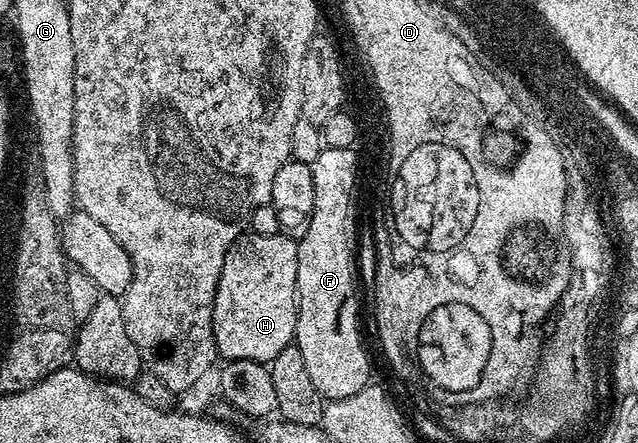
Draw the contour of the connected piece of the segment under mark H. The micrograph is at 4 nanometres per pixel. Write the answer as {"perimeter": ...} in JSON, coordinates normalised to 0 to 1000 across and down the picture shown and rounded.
{"perimeter":[[[384,526],[367,544],[348,598],[348,625],[335,661],[332,749],[339,799],[346,813],[384,810],[420,824],[442,788],[464,763],[464,628],[467,625],[467,546],[451,530],[393,530]]]}

